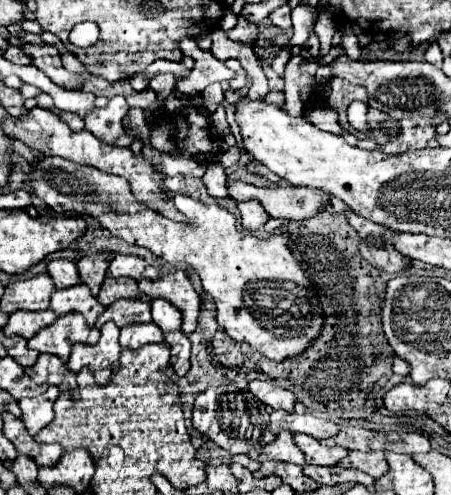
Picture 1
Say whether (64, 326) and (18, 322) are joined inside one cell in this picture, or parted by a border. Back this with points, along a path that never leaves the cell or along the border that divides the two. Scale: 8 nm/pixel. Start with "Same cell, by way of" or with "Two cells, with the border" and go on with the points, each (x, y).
Two cells, with the border (27, 340), (32, 339), (39, 331), (41, 331), (41, 329), (44, 329), (45, 327), (49, 327), (49, 325), (52, 325), (57, 320), (58, 316)

